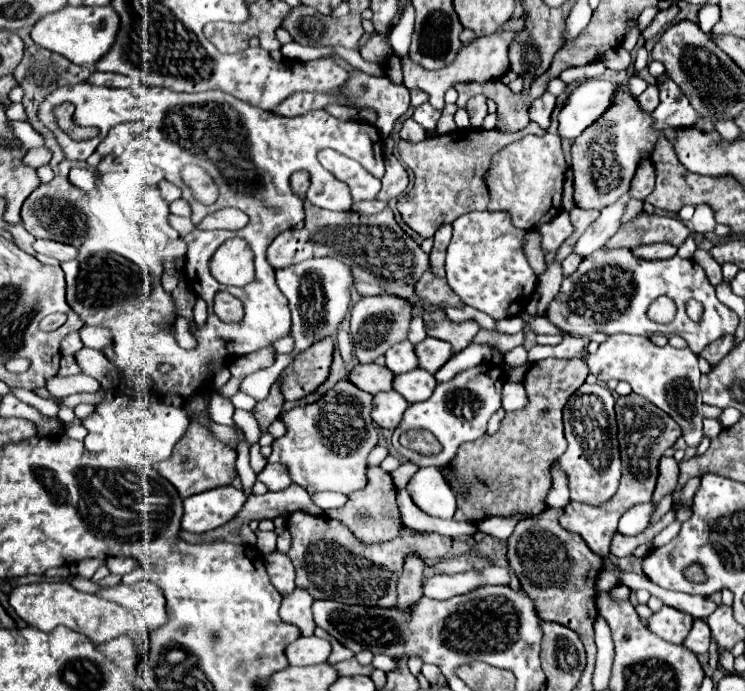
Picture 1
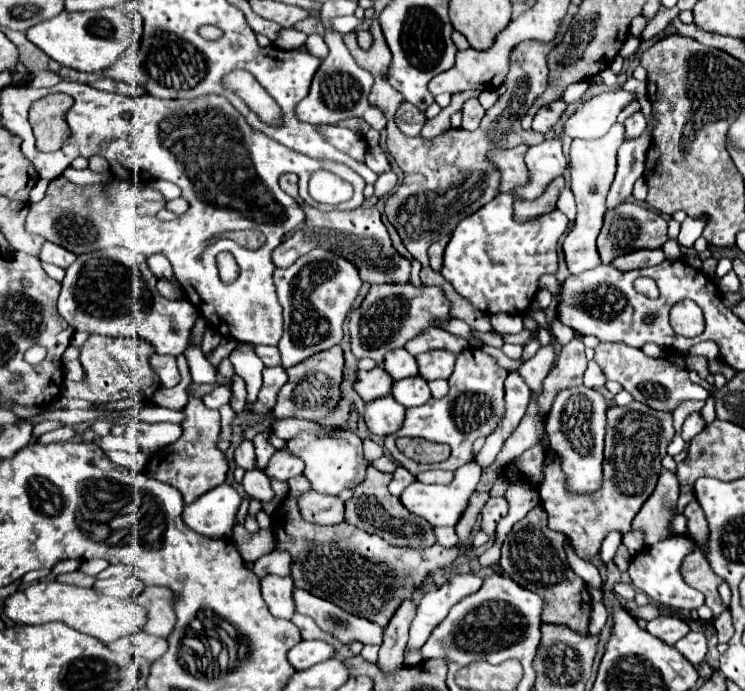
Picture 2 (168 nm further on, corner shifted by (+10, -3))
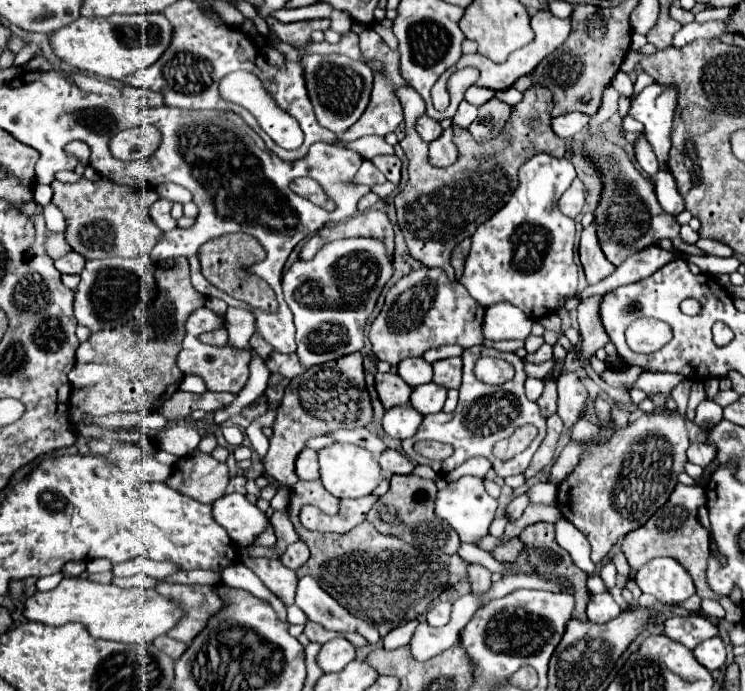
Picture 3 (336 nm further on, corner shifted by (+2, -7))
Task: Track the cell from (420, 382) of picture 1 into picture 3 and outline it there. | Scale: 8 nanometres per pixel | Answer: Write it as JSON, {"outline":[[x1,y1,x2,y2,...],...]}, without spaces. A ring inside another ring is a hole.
{"outline":[[426,383,426,385,414,387,412,397,410,397,410,405,416,411,420,411,422,415,442,411,444,401,446,401,446,389,436,383]]}

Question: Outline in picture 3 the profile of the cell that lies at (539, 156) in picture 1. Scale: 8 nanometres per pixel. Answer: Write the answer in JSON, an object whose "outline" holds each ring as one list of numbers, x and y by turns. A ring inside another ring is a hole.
{"outline":[[574,179,572,185,568,187,568,191,562,195,558,207,560,207,560,211,564,215,568,215,568,217,574,219,580,213,582,205,584,205,584,185,582,185,580,179]]}

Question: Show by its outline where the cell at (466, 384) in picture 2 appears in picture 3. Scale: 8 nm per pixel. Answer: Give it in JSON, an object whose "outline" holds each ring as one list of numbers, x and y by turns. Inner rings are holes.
{"outline":[[470,347,470,349,464,349,462,353,462,361,464,361,464,377,462,377,462,387,460,387,460,403,458,403,458,411,456,413,434,413,434,415,424,415,424,421,418,429,418,433,414,437,428,437,428,441,442,441,442,443,450,443,454,447,454,453,452,457,444,459,444,461,432,461,432,459,426,459,422,455,418,455,414,451,414,443,416,441,422,441,422,439,404,439,402,441,402,447,404,447,404,453,416,461,416,463,422,463,422,465,430,465,436,473,450,473,452,469,456,469,458,465,462,465,464,461,468,461,470,457,486,457,490,463,492,463,492,469,496,475,500,477,508,477,508,475,516,475,516,473,522,473,528,465,530,465,530,459,532,455,536,453,536,449,540,447,542,439,546,437,546,417,540,415,540,409,534,401,528,401,526,399,526,393,524,393,524,381,526,381,526,373,524,373,524,361,520,357,516,357,514,353,498,353,498,357,506,359,508,363,514,365,516,369,516,375,512,381,506,381,504,385,500,387,494,387,494,385,486,385,482,381,478,381,472,373,474,369,474,363,478,361,478,357,484,355,484,347],[526,423,532,423,540,429,538,437,534,439,534,443,520,455,516,455,514,459,510,459,508,463,496,459,492,455,492,447,496,441,500,439,506,439,510,437,520,425,526,425]]}

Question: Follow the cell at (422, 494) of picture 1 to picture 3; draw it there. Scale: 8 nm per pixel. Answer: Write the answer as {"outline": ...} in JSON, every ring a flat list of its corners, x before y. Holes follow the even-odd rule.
{"outline":[[472,475,460,477,458,481,448,483,448,487,438,491,438,497,436,497,436,515,446,519,454,527,454,531,460,535,460,541,472,543,472,545,476,545,478,539,484,539,488,535,496,509,498,509,498,501,486,493,484,479,472,477]]}

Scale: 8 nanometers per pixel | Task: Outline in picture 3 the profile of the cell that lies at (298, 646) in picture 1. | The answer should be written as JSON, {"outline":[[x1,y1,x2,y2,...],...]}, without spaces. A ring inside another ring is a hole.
{"outline":[[336,637,326,645,322,645,322,651,318,655,318,663,324,673,342,671,354,659,356,659,356,647,344,637]]}

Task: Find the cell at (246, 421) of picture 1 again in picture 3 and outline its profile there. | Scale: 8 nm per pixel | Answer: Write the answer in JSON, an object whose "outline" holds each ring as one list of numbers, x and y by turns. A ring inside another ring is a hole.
{"outline":[[228,307,226,311,228,319,228,333,230,339,228,343,242,349,248,345,248,339,254,335,254,313,250,309,240,309,240,307]]}

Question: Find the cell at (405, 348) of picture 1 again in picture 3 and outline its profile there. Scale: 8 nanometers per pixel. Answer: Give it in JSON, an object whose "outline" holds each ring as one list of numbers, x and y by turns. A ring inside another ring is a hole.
{"outline":[[422,357,416,359,404,359,398,365,398,375,410,385,410,387,418,387,424,383,432,381,432,365,426,363]]}

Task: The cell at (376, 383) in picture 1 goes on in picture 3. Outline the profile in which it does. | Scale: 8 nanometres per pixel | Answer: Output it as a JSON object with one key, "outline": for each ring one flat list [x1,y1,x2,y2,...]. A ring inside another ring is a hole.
{"outline":[[378,373,376,375,376,391,380,395,384,409,390,409,396,405,408,405,412,387,406,385,396,373]]}

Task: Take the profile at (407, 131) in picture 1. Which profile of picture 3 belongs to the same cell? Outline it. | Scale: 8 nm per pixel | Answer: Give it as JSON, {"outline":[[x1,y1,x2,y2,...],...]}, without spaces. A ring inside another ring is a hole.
{"outline":[[422,115,422,117,418,119,416,129,418,129,420,137,422,137,426,143,430,143,430,141,438,139,438,137,442,135,442,131,444,131,444,129,440,127,440,123,438,123,438,121,434,121,434,119,430,119,428,115]]}

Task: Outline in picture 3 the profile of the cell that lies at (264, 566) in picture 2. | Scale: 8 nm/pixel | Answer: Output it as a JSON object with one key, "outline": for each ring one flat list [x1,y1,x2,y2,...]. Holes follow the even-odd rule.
{"outline":[[296,541,296,543,288,545,288,549,284,551,284,555,282,555,280,561,282,561,288,569,298,569,300,565,304,565,304,563,308,561,308,557,310,557,310,551,308,551,306,543]]}

